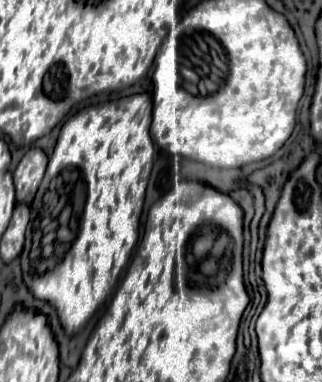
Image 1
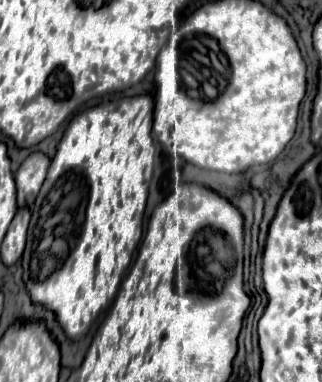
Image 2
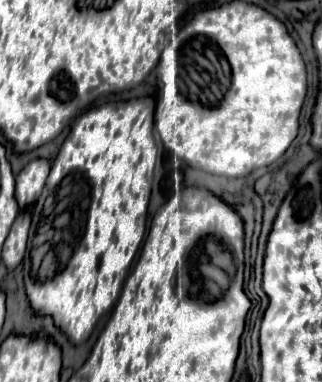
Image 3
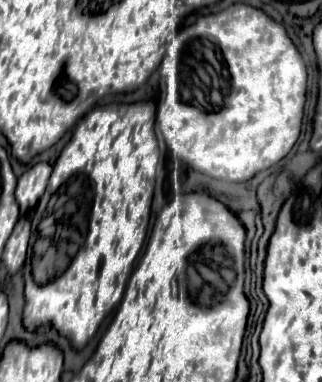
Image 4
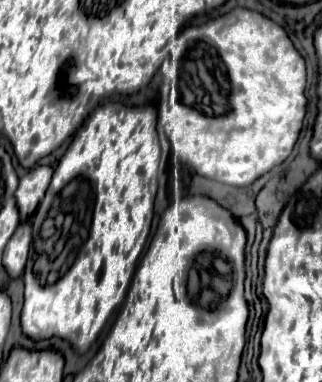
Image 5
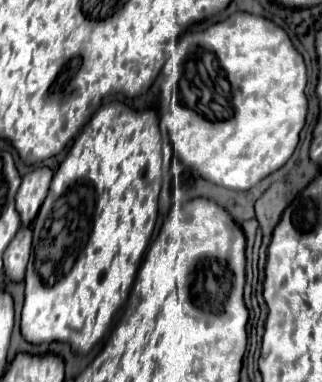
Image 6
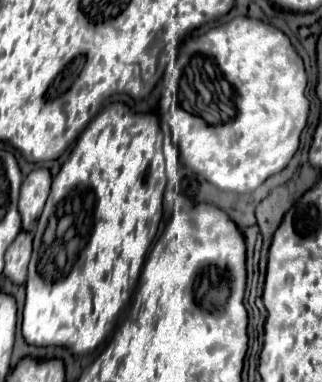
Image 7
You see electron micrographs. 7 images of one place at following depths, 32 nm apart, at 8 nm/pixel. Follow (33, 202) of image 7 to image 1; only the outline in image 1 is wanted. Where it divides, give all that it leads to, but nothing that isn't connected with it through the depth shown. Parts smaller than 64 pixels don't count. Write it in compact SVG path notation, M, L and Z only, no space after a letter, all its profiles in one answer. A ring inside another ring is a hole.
M32 148L14 170L14 186L16 186L16 202L30 204L36 196L36 190L44 178L48 166L48 156L40 148Z

